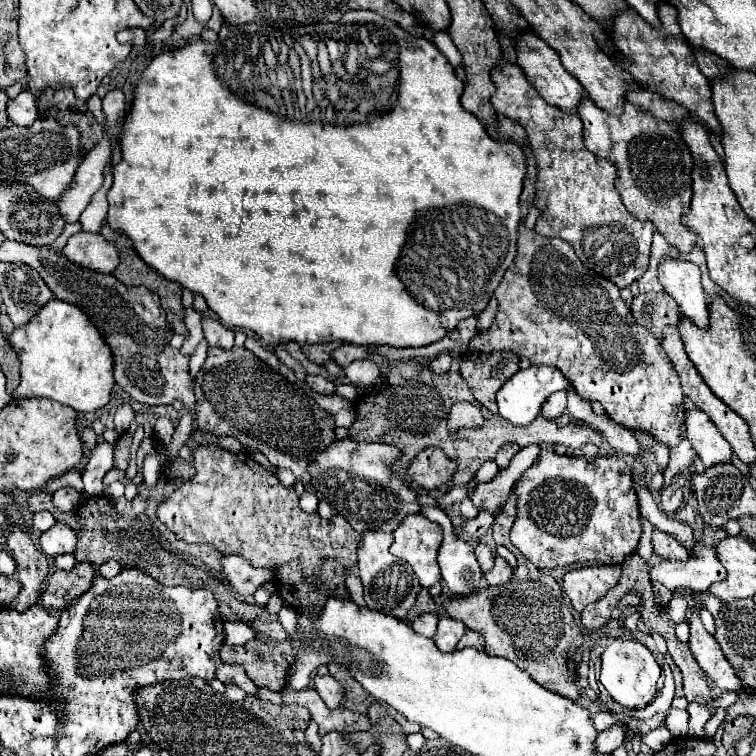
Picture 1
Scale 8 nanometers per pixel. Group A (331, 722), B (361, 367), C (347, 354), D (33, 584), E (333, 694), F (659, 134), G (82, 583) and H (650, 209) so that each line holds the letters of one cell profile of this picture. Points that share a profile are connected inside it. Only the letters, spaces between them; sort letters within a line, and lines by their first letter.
A
B
C
D
E
F H
G

